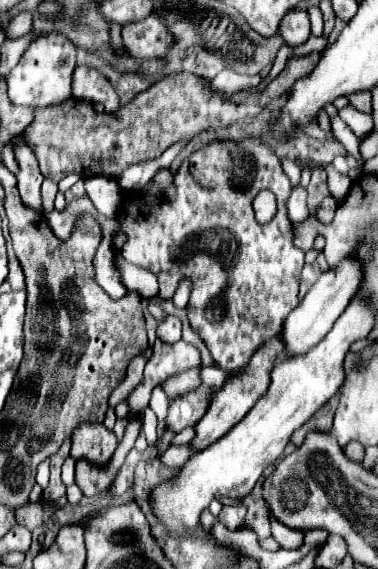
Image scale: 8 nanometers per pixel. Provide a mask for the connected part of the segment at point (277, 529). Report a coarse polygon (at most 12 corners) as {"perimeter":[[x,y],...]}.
{"perimeter":[[271,518],[271,534],[283,548],[297,548],[303,530]]}

